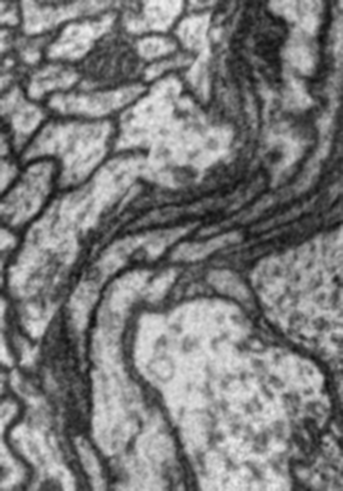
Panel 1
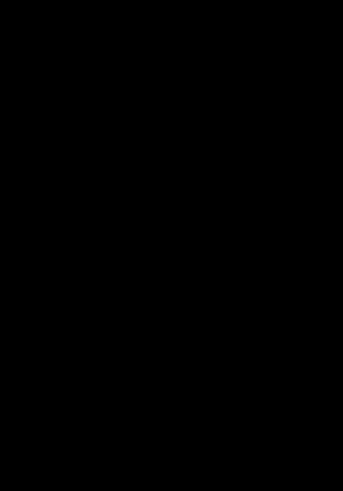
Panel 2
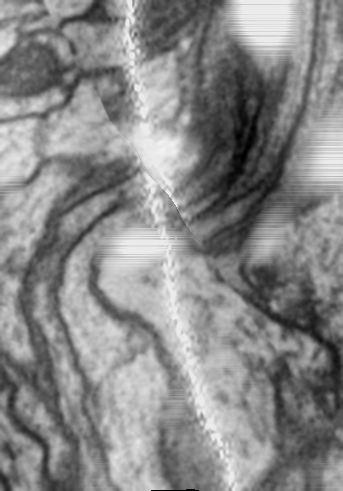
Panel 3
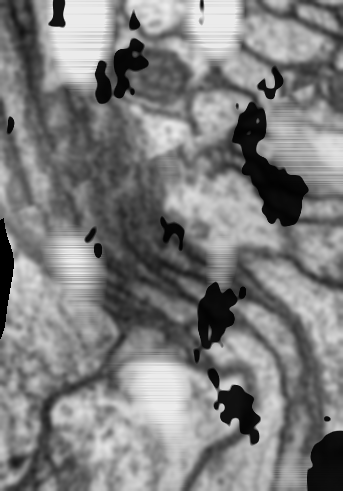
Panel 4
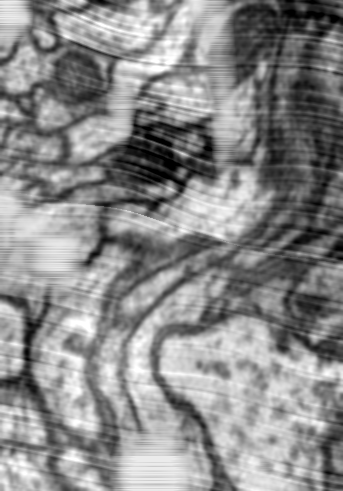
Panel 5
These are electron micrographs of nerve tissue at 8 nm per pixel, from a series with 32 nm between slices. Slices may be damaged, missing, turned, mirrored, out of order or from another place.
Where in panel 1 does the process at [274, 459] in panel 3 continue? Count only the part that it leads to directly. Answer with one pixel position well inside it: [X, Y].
[236, 410]

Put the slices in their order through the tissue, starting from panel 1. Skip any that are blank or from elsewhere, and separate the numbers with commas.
1, 4, 3, 5

